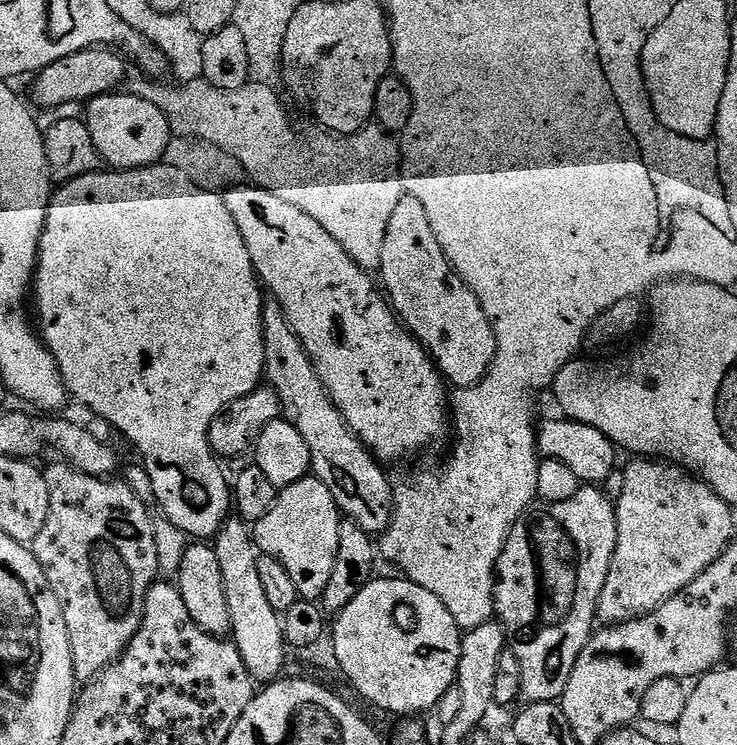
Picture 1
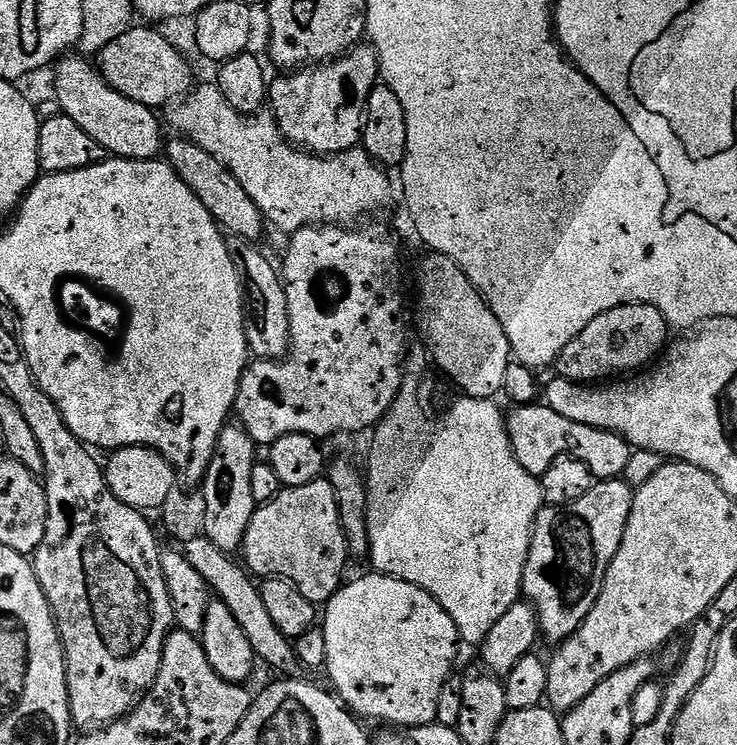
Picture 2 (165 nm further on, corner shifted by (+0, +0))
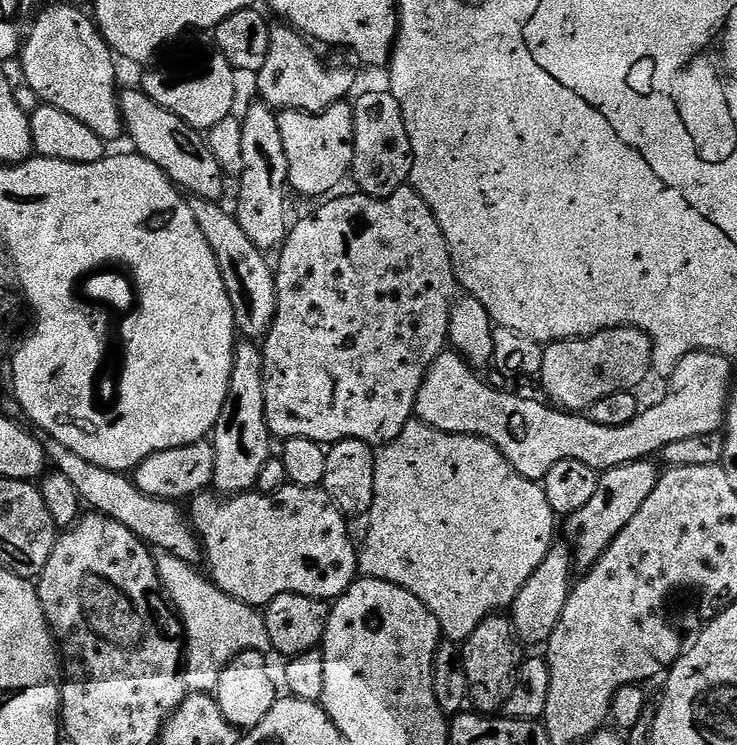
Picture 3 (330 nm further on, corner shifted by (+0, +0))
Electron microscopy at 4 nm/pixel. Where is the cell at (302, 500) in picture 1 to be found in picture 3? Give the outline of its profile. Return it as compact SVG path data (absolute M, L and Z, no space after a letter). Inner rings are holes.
M289 483L277 492L265 494L253 490L227 498L205 490L199 496L191 497L191 504L190 523L200 538L206 564L208 560L207 575L212 583L241 604L260 610L282 594L302 594L315 600L334 602L358 578L357 541L356 544L352 541L348 533L349 521L323 487L300 488Z

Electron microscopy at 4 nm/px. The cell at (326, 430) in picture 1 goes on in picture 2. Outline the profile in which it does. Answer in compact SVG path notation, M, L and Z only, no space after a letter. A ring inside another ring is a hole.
M242 236L227 237L230 262L238 270L240 285L244 291L244 329L249 353L258 360L282 360L290 347L290 318L288 299L281 273L268 261L268 256L253 241Z

